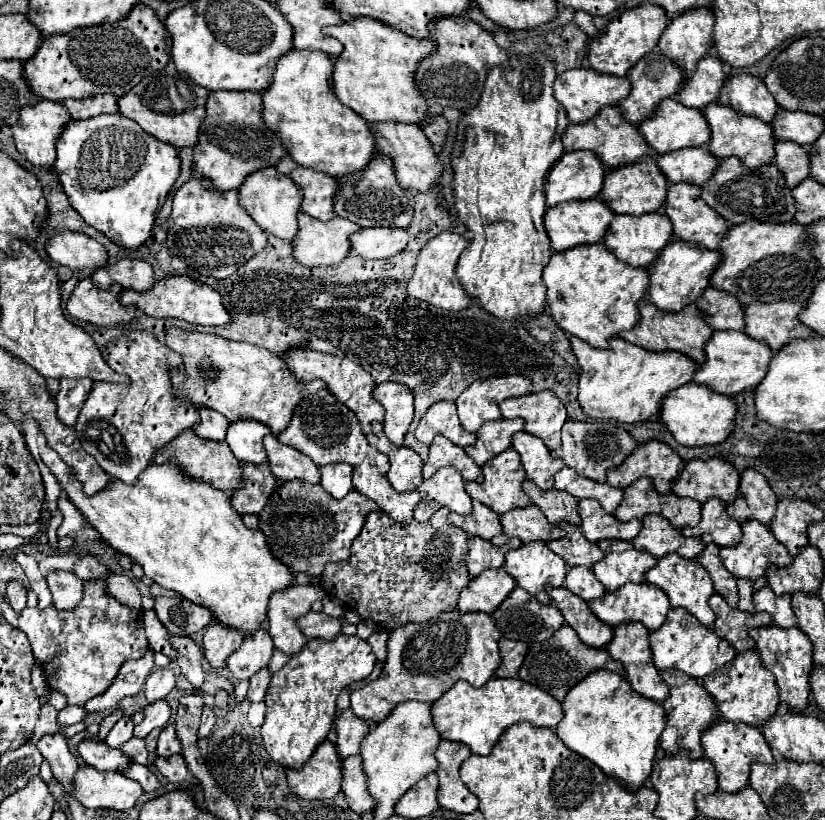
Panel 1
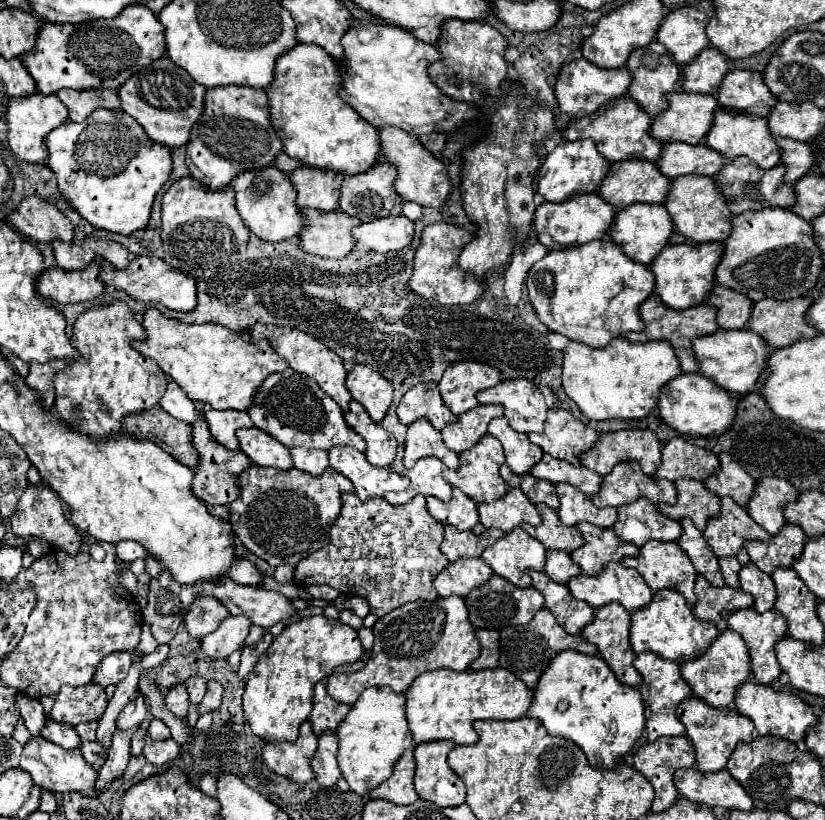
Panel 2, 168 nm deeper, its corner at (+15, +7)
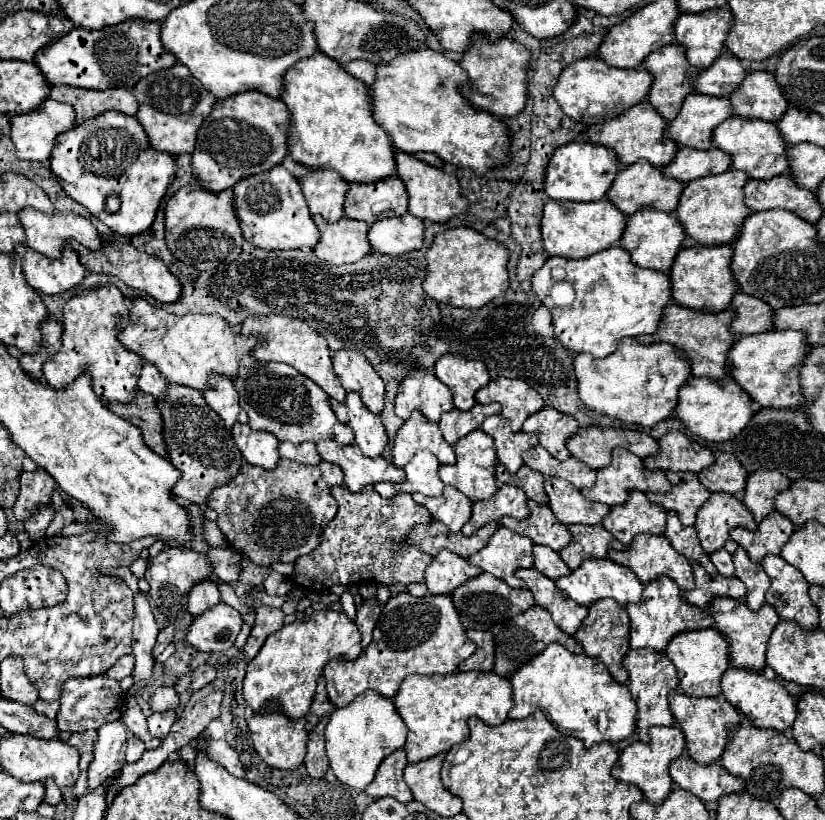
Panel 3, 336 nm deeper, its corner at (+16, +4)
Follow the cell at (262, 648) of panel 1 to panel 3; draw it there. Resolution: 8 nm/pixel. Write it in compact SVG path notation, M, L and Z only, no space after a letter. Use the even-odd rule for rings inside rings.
M222 602L216 604L216 608L192 618L186 640L202 652L222 652L234 644L240 628L240 612Z

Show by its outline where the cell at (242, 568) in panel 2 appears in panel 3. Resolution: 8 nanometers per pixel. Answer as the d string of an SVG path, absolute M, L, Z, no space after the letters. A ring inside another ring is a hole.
M212 546L208 552L208 560L212 560L212 570L216 572L216 578L222 582L236 582L240 576L240 560L242 556L238 552L232 552L230 546Z

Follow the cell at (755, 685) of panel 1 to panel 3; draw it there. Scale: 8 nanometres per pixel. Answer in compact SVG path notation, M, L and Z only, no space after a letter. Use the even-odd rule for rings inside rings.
M716 628L704 630L686 630L674 636L664 652L670 662L678 670L678 690L688 696L718 696L720 694L720 678L730 666L728 658L728 642Z

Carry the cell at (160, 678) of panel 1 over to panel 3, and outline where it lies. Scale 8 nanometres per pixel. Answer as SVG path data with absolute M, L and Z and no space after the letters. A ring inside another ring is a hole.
M108 722L98 728L94 760L88 766L88 792L98 788L126 762L126 728L122 722Z

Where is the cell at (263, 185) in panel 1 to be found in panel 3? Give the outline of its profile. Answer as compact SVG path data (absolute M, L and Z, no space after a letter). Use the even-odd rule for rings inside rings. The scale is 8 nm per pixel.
M276 166L264 174L256 174L240 180L234 188L234 208L244 238L264 250L306 250L314 248L320 240L298 178L292 176L284 166Z

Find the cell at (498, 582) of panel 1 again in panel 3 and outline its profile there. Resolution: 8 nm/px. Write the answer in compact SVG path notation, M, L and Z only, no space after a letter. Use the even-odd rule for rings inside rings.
M440 550L432 558L432 566L426 568L426 586L432 594L452 594L456 586L478 576L482 570L472 566L466 558Z

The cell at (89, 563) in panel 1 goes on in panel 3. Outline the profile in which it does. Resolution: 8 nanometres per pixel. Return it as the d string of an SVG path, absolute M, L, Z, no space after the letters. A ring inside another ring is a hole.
M36 468L34 472L22 472L20 496L14 504L16 518L26 520L34 512L36 504L48 504L54 488L56 488L56 482L44 468Z

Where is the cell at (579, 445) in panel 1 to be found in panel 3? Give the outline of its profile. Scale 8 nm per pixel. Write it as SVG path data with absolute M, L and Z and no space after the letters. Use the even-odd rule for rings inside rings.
M542 408L524 422L522 430L538 434L540 444L552 456L556 456L558 460L566 460L570 456L566 440L578 430L578 422L572 416L556 412L556 408Z

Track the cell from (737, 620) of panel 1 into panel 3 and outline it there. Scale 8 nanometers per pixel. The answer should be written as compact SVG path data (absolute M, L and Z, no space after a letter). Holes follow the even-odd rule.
M692 562L692 572L694 572L694 590L684 592L684 598L698 606L698 608L708 608L710 600L716 596L730 596L730 598L744 598L746 588L736 576L710 576L700 564Z

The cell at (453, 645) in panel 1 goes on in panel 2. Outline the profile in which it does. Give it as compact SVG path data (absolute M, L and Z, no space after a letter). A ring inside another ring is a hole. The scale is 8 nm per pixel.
M451 595L435 601L413 601L389 611L373 625L375 645L367 665L357 673L333 673L327 681L327 693L341 703L353 705L367 687L391 687L405 693L411 683L425 671L453 669L465 671L481 655L481 643L469 621L463 597Z

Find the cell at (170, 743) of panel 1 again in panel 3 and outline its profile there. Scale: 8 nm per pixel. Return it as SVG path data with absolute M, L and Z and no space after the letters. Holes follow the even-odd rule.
M164 712L164 714L152 714L150 718L148 718L148 728L150 728L150 734L154 736L154 738L166 738L168 736L168 732L170 732L170 728L172 728L172 724L178 720L178 716L176 716L176 712Z

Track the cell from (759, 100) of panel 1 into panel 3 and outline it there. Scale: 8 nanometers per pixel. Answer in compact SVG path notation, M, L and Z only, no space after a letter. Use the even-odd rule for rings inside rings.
M750 72L730 96L730 102L736 116L760 118L766 122L778 122L788 108L772 72Z

